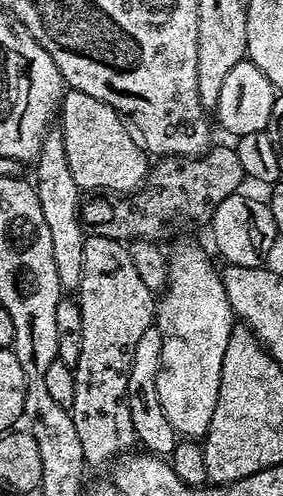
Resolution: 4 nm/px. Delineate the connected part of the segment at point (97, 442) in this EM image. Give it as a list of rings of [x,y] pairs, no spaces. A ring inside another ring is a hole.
[[[90,235],[83,243],[83,271],[76,290],[76,300],[84,325],[84,343],[80,343],[80,359],[72,367],[76,395],[72,395],[72,403],[68,408],[72,423],[76,423],[80,444],[84,447],[86,464],[93,470],[101,465],[109,466],[115,459],[129,454],[135,448],[132,415],[128,411],[128,371],[132,371],[132,354],[136,351],[140,335],[144,335],[144,331],[155,324],[156,297],[148,291],[148,287],[144,287],[132,264],[129,248],[123,242]]]

